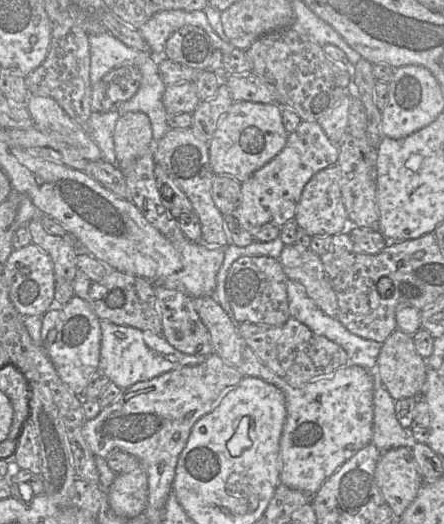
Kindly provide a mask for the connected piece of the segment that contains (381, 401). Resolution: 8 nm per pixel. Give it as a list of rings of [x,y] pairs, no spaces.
[[[375,376],[374,386],[374,443],[380,451],[397,447],[413,447],[417,442],[410,429],[404,428],[396,416],[396,400]]]

